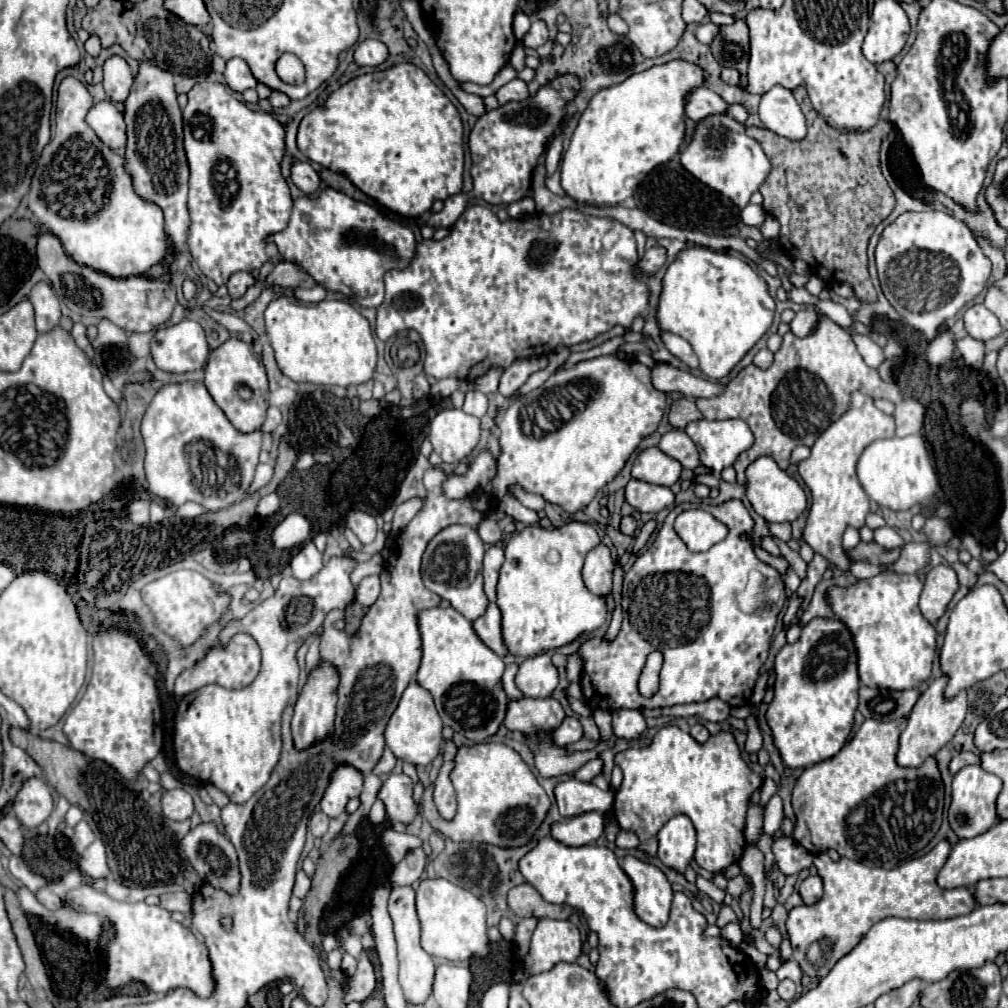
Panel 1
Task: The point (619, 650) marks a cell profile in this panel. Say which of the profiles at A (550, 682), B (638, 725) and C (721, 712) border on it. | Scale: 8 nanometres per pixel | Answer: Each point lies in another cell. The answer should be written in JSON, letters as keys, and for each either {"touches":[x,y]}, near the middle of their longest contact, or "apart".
{"A":"apart","B":{"touches":[626,708]},"C":{"touches":[706,700]}}

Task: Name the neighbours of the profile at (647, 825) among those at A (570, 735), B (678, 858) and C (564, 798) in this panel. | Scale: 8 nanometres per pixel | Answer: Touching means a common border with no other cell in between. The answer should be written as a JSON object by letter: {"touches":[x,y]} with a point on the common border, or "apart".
{"A":"apart","B":{"touches":[668,820]},"C":{"touches":[612,801]}}

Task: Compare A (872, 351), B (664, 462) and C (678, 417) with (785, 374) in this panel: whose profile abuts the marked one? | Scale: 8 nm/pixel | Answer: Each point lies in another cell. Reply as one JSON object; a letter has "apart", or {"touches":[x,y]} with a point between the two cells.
{"A":{"touches":[860,354]},"B":"apart","C":{"touches":[698,409]}}

